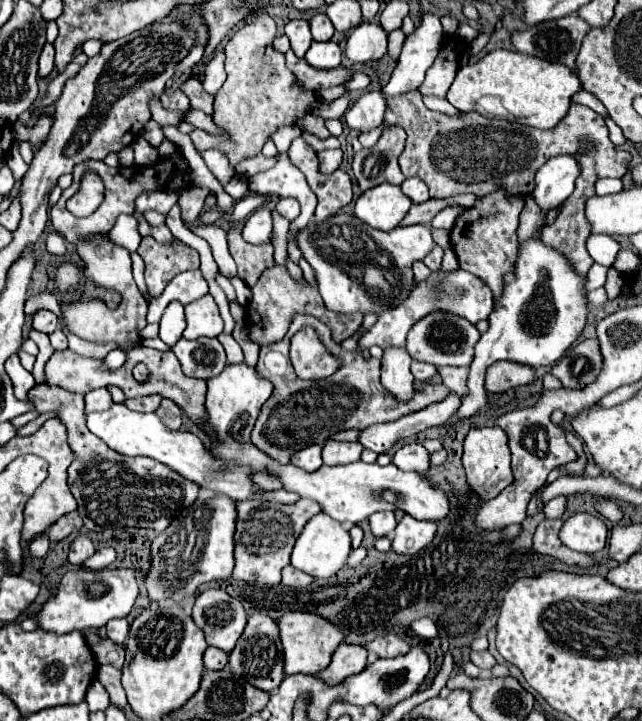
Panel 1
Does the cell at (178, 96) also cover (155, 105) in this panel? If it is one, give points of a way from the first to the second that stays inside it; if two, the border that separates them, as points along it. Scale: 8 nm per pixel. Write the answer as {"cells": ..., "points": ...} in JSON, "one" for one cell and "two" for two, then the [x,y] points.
{"cells":"two","points":[[159,97],[161,99],[162,105],[166,109],[186,110],[191,108]]}

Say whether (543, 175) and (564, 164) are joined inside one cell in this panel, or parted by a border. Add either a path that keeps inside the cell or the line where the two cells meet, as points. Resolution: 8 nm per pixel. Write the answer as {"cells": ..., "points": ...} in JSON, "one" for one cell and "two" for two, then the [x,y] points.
{"cells":"one","points":[[556,173]]}

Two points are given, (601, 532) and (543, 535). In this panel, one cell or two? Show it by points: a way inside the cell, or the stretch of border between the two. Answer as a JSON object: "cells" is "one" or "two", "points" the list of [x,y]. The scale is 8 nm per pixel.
{"cells":"two","points":[[564,521],[564,524],[562,525],[562,528],[560,529],[558,535],[560,541],[564,543],[564,545],[567,545],[572,551],[591,555]]}

